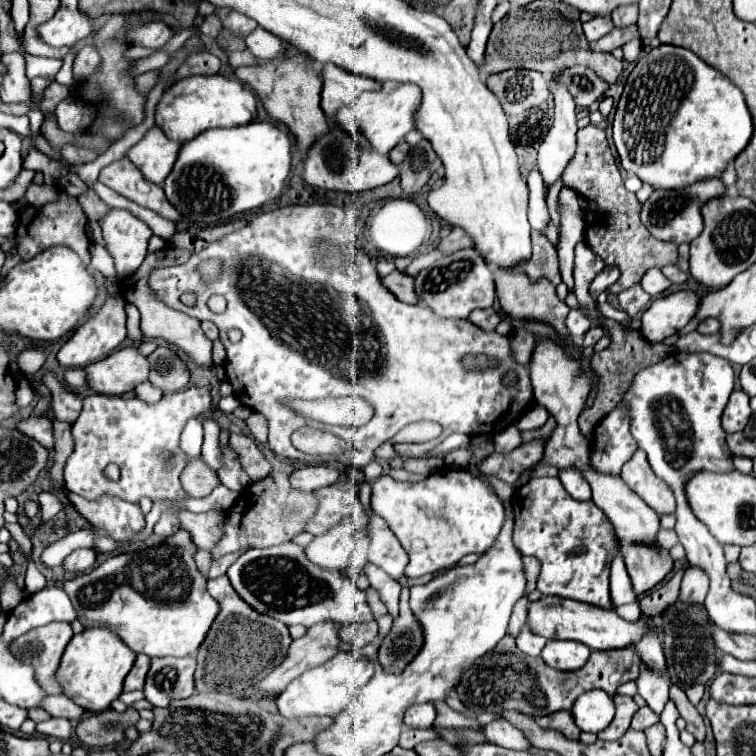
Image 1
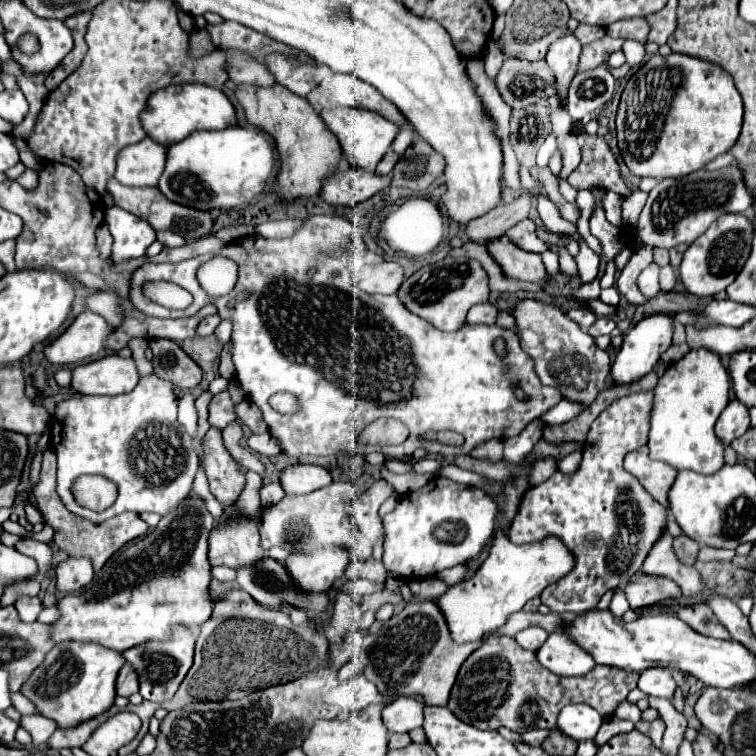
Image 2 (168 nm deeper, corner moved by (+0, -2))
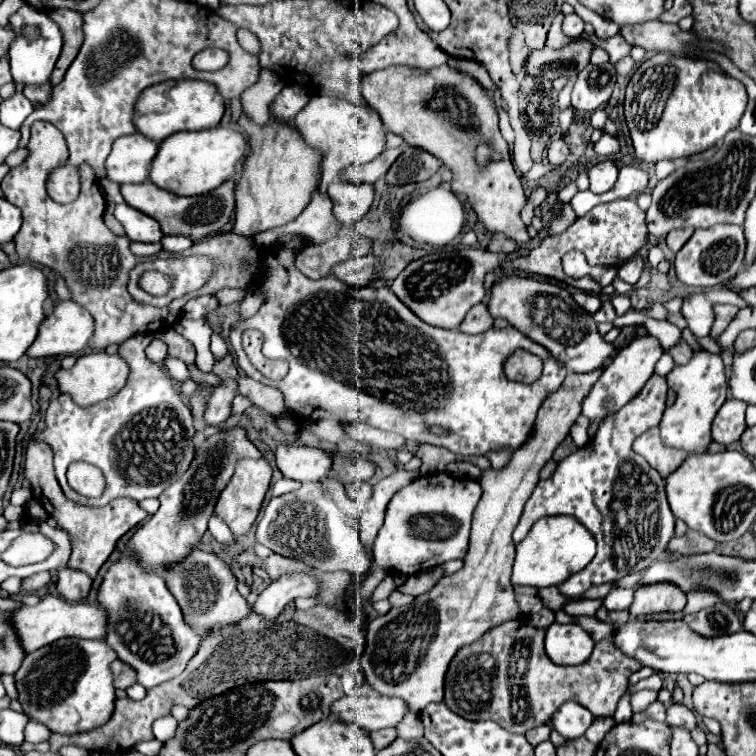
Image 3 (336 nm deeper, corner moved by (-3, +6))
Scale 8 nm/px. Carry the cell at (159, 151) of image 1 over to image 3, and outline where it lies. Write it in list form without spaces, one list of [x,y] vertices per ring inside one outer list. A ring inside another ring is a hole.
[[[139,132],[115,140],[113,152],[107,158],[109,180],[117,184],[145,182],[157,152],[159,144]]]

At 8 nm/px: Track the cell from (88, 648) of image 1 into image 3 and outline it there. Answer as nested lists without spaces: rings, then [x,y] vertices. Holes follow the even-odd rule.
[[[61,638],[55,644],[47,644],[27,654],[15,674],[19,702],[25,714],[59,734],[87,732],[101,726],[111,718],[115,706],[111,672],[111,662],[115,658],[115,652],[107,648],[105,640],[83,638]]]

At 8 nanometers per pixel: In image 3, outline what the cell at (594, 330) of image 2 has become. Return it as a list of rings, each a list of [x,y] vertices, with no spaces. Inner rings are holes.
[[[603,302],[603,306],[595,314],[595,320],[597,322],[613,322],[615,318],[617,318],[617,314],[615,314],[615,310],[613,310],[613,306],[609,302]]]

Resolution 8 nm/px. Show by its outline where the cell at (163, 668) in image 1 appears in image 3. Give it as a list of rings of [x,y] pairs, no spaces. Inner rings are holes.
[[[125,552],[105,574],[97,602],[109,612],[105,642],[115,650],[117,658],[135,668],[137,682],[149,690],[183,672],[187,662],[195,656],[201,636],[183,620],[183,612],[167,590],[165,580],[161,576],[143,574],[139,568],[135,556],[127,556]]]

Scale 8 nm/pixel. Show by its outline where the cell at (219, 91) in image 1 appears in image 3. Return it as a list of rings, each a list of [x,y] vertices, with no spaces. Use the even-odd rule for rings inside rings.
[[[167,80],[145,88],[135,104],[135,126],[141,134],[155,142],[181,130],[205,130],[221,122],[225,114],[225,102],[213,84],[201,80]]]

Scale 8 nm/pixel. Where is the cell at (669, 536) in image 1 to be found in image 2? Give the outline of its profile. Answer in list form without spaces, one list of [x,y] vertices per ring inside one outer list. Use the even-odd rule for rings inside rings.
[[[678,536],[678,538],[674,538],[674,552],[676,552],[676,556],[684,562],[684,564],[694,564],[696,562],[696,556],[698,556],[698,552],[700,552],[700,544],[696,544],[692,538],[688,538],[688,536]]]

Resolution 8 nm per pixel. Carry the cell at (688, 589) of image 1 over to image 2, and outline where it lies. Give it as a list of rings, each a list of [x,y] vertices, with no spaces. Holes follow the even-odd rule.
[[[706,604],[684,606],[678,610],[678,618],[704,636],[730,640],[730,632],[716,620],[716,616],[710,612],[710,608]]]

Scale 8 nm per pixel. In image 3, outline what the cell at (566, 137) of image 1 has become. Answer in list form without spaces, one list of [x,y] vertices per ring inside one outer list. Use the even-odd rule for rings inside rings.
[[[569,14],[563,18],[563,24],[561,24],[561,30],[565,36],[569,36],[571,40],[577,40],[581,34],[583,34],[583,20],[577,16],[577,14]]]

